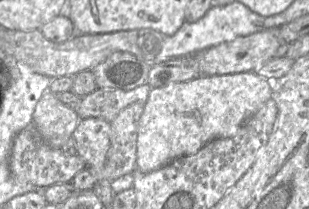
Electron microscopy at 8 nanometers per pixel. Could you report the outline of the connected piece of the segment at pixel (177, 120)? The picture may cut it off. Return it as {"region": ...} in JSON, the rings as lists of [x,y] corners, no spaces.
{"region":[[[254,71],[228,75],[200,75],[190,81],[152,88],[138,124],[136,168],[142,172],[151,172],[177,158],[196,153],[213,139],[234,136],[241,125],[272,96],[273,91],[268,79]]]}

